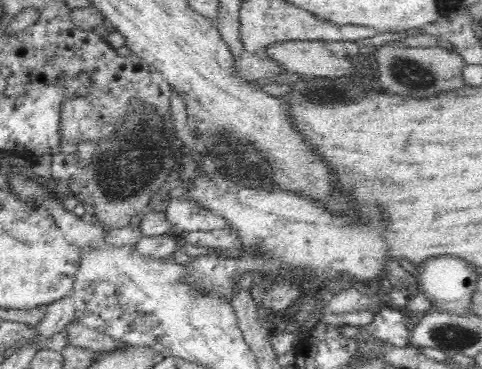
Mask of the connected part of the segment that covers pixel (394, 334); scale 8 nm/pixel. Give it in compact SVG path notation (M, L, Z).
M381 308L375 313L374 319L370 325L362 327L372 336L379 339L385 339L390 344L399 347L410 345L411 331L404 324L406 314L394 308Z

